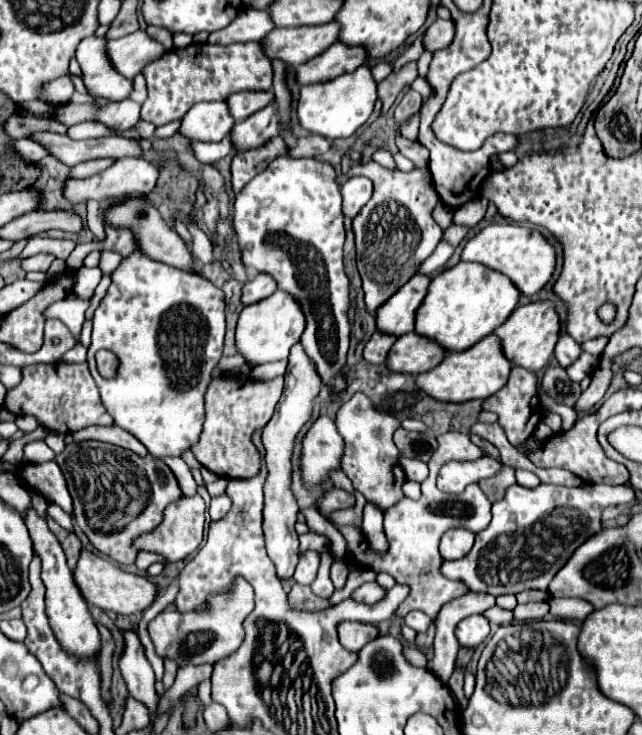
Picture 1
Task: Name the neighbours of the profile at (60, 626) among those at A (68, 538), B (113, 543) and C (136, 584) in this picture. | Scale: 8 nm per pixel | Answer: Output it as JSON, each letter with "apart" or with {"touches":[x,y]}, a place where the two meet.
{"A":{"touches":[60,544]},"B":"apart","C":{"touches":[78,589]}}

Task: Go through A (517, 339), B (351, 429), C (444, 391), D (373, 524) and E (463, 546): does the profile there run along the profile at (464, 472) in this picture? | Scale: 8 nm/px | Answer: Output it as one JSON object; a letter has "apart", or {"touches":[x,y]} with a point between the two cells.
{"A":"apart","B":"apart","C":"apart","D":"apart","E":"apart"}

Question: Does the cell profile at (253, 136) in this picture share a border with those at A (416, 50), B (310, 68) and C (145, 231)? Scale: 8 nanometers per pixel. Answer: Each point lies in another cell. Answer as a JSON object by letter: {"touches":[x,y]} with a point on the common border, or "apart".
{"A":"apart","B":"apart","C":"apart"}

